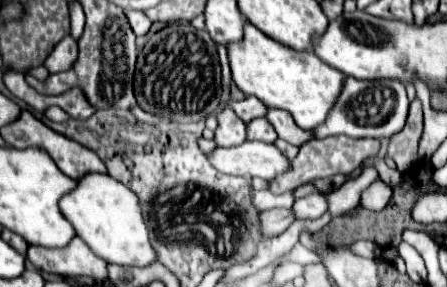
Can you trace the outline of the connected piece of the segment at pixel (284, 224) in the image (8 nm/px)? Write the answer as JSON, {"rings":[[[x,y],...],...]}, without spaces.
{"rings":[[[271,209],[261,213],[261,229],[265,237],[283,233],[295,221],[293,209]]]}

